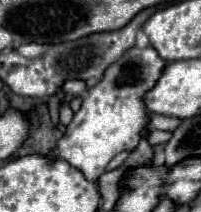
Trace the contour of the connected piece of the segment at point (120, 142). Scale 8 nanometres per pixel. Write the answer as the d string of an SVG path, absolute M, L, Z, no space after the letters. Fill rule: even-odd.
M149 45L145 49L131 47L119 61L109 65L101 81L91 87L83 99L81 109L67 125L67 133L59 141L59 157L83 171L89 181L97 181L107 163L121 151L131 151L141 141L141 131L147 129L149 111L145 107L145 93L151 91L163 75L167 63Z

